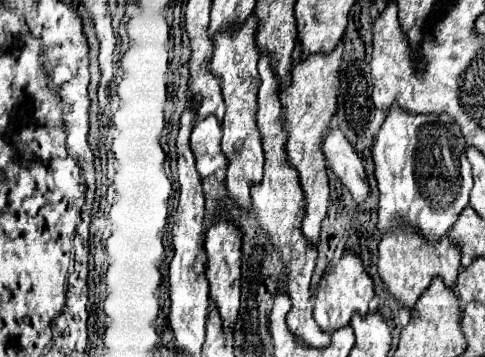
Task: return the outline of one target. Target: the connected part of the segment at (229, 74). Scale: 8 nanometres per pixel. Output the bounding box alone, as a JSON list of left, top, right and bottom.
[210,18,262,210]

